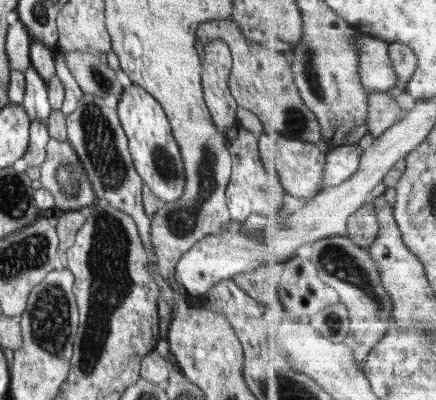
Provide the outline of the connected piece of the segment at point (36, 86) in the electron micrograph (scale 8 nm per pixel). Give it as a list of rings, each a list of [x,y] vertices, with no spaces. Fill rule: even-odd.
[[[29,66],[24,71],[24,76],[26,90],[22,106],[30,117],[30,121],[40,119],[45,122],[53,110],[48,100],[48,84],[33,66]]]

